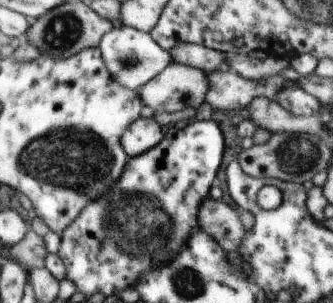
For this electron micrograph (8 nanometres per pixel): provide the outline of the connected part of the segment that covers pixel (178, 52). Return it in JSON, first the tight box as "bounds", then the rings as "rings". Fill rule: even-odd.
{"bounds":[170,43,224,72],"rings":[[[195,43],[177,44],[170,52],[175,63],[189,65],[205,72],[215,72],[224,68],[223,52]]]}

